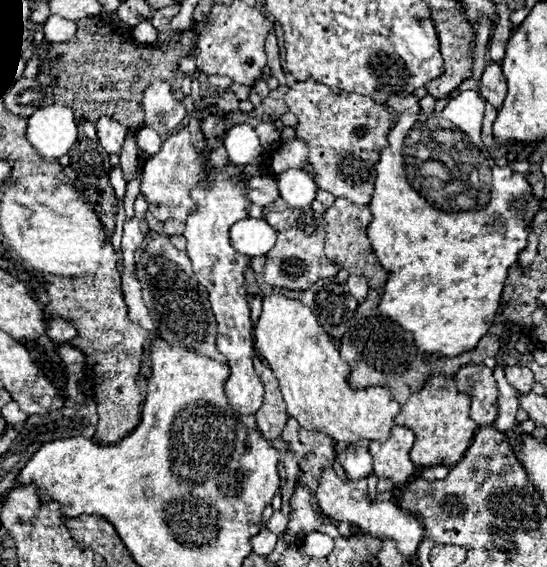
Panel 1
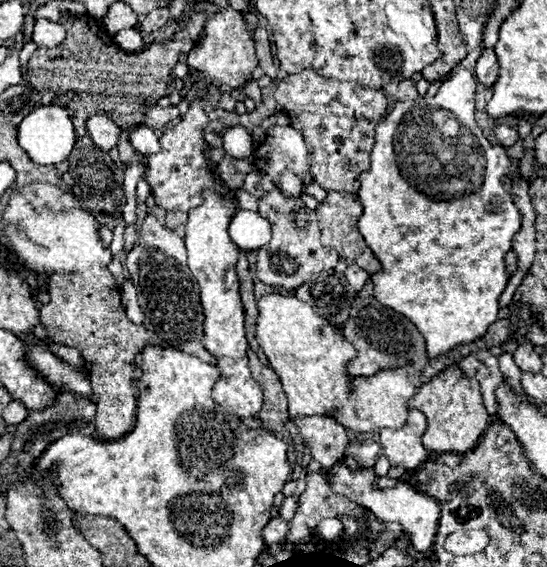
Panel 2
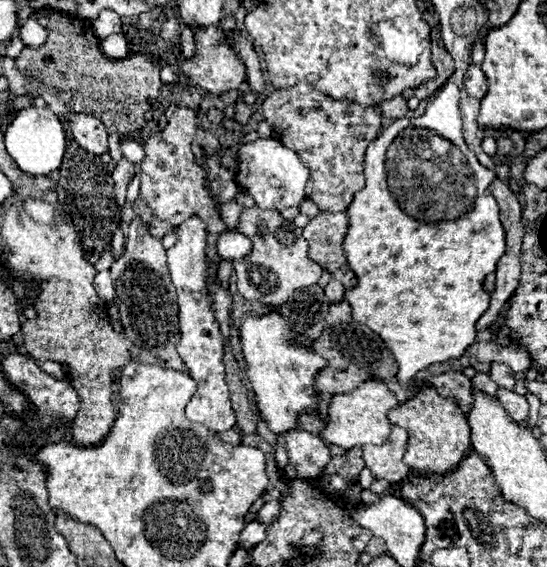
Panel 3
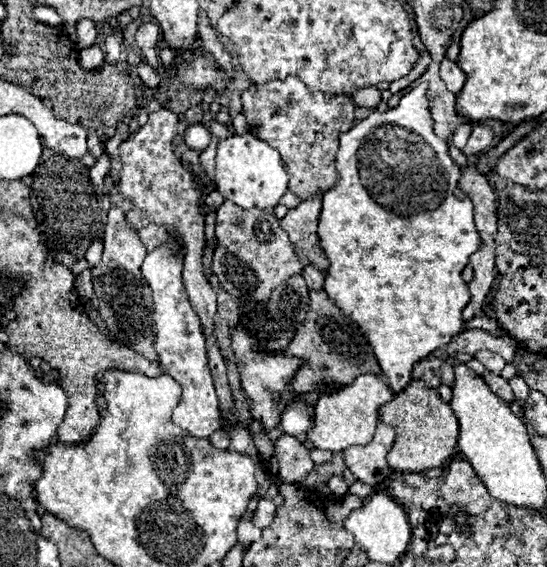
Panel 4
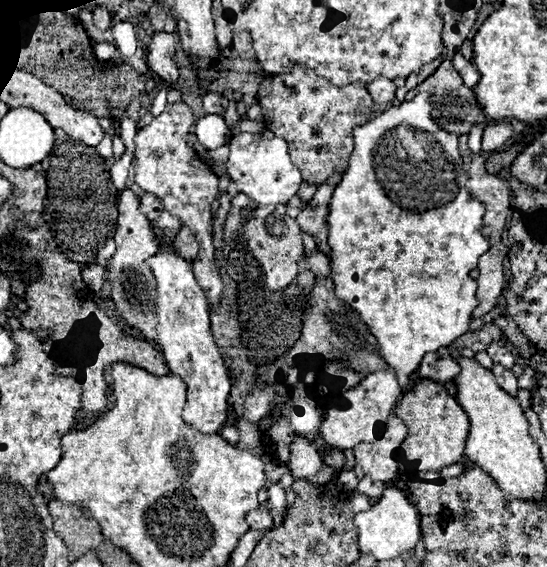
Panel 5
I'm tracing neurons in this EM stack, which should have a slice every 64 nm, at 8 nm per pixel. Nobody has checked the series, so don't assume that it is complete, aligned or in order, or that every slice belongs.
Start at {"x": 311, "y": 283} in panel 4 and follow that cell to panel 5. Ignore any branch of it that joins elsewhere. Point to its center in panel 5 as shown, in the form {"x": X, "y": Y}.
{"x": 320, "y": 266}

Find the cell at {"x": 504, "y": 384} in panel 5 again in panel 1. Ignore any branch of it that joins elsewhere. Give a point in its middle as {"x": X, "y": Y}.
{"x": 536, "y": 407}

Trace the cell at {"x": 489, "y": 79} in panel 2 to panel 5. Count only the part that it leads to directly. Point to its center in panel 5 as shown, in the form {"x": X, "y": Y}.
{"x": 470, "y": 75}

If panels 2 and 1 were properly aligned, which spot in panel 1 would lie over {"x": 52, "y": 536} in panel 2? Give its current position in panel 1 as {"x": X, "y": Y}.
{"x": 45, "y": 533}

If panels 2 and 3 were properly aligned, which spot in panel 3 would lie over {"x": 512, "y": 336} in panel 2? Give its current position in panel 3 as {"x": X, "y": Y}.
{"x": 488, "y": 361}

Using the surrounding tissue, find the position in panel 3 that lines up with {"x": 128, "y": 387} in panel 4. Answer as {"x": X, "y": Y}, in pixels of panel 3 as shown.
{"x": 143, "y": 385}

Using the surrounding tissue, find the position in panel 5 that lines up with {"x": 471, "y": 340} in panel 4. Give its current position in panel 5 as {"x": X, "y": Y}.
{"x": 481, "y": 338}

